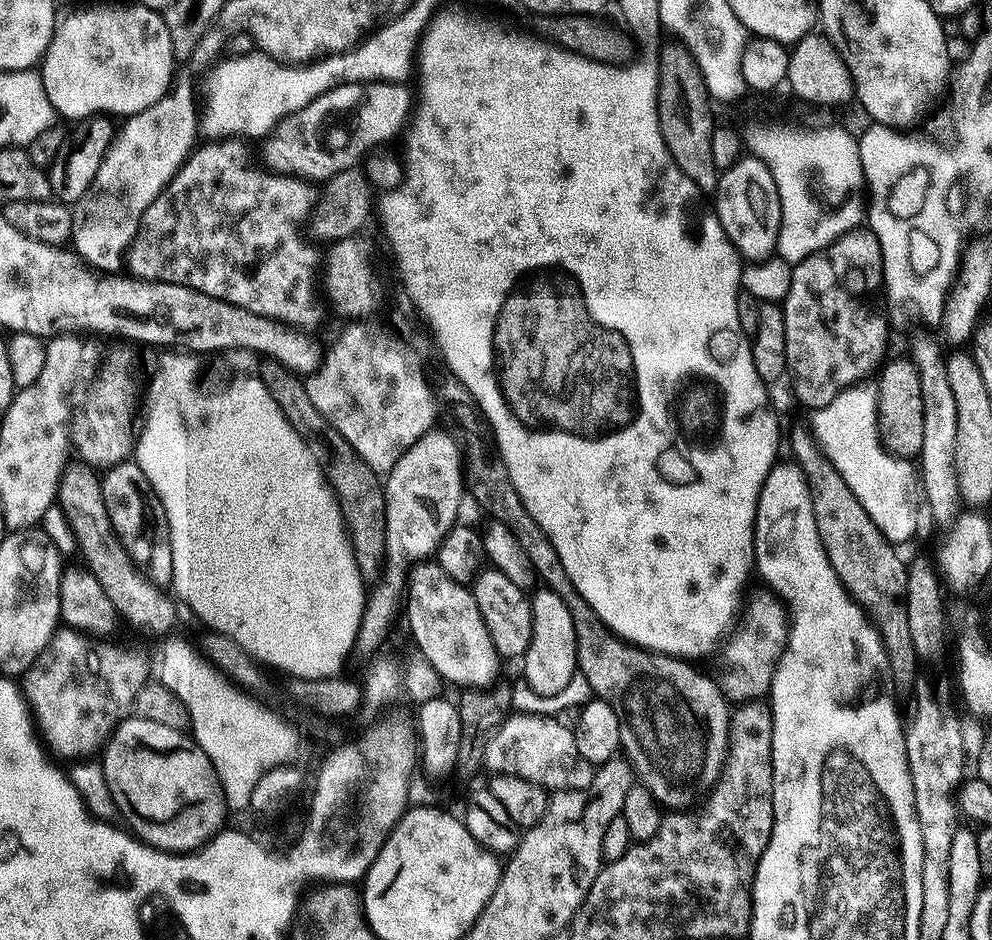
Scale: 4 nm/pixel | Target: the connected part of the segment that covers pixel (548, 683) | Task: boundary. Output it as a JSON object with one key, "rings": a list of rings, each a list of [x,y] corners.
{"rings":[[[547,586],[531,595],[531,640],[522,657],[524,682],[538,694],[558,694],[578,670],[576,667],[576,635],[573,616],[560,595]]]}

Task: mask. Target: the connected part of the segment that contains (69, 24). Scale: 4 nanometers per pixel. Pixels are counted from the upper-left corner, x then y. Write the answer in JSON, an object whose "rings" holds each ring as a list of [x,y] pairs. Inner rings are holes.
{"rings":[[[138,2],[132,4],[94,6],[63,15],[57,21],[51,44],[40,64],[40,73],[46,96],[61,119],[78,122],[101,114],[122,114],[121,117],[127,118],[152,106],[170,90],[176,59],[163,15],[155,8],[142,7]]]}

